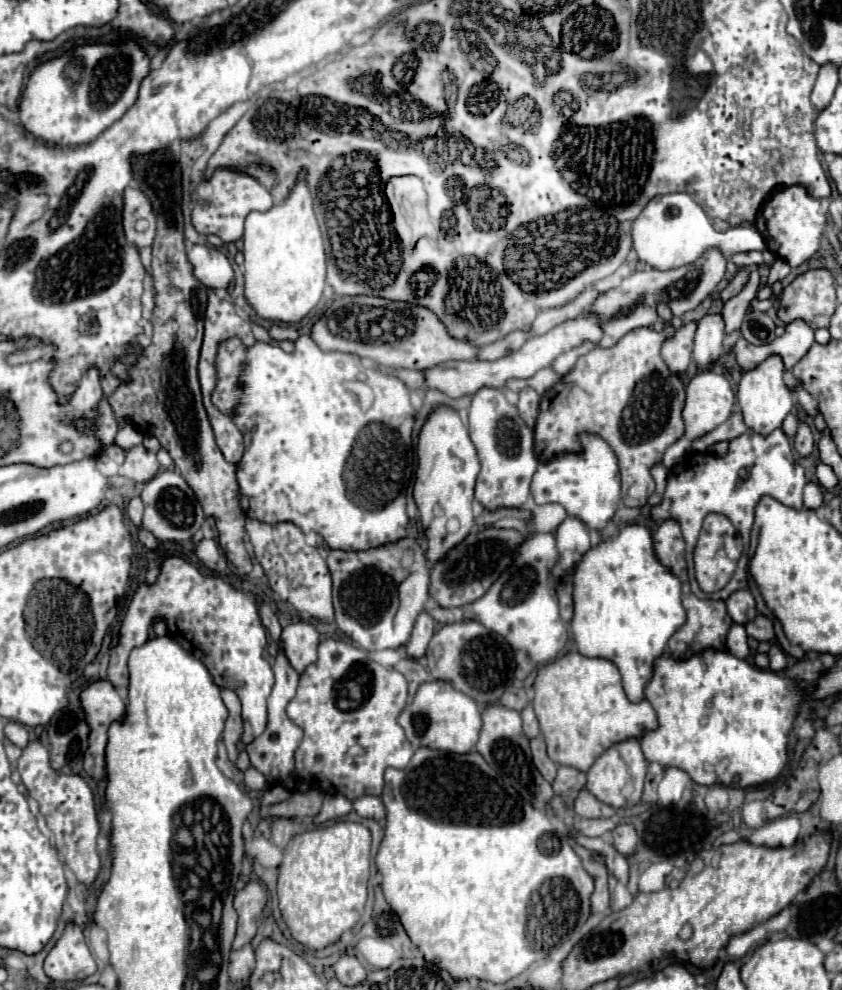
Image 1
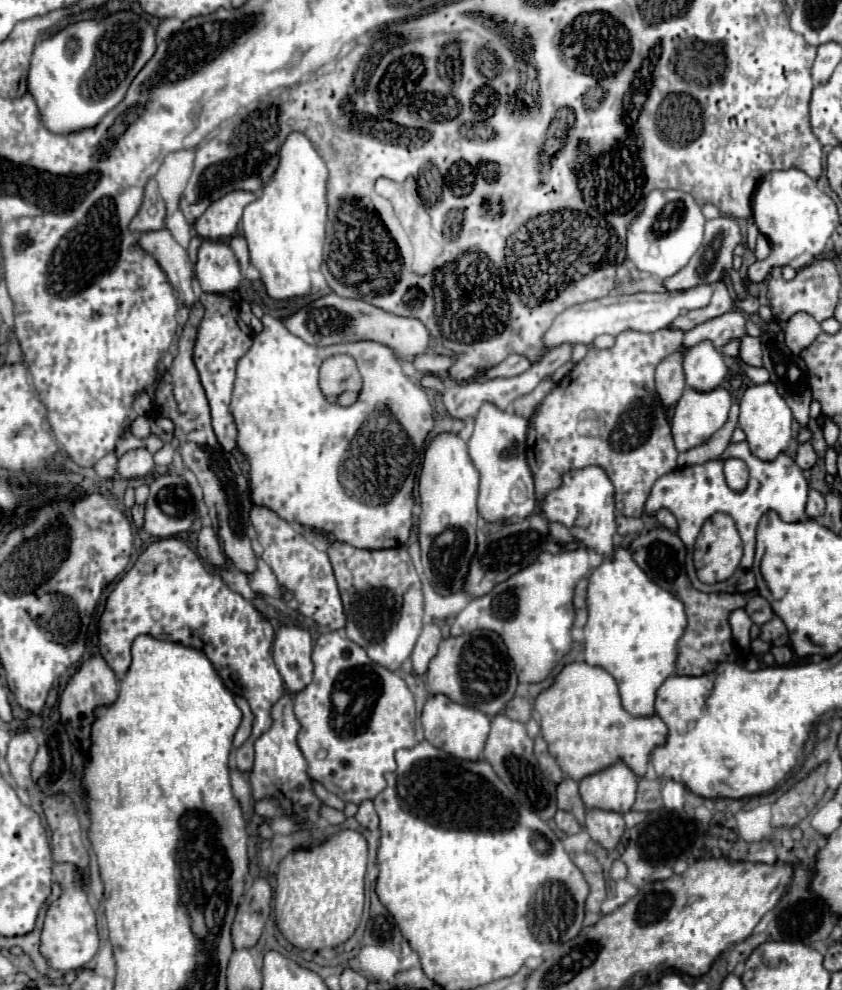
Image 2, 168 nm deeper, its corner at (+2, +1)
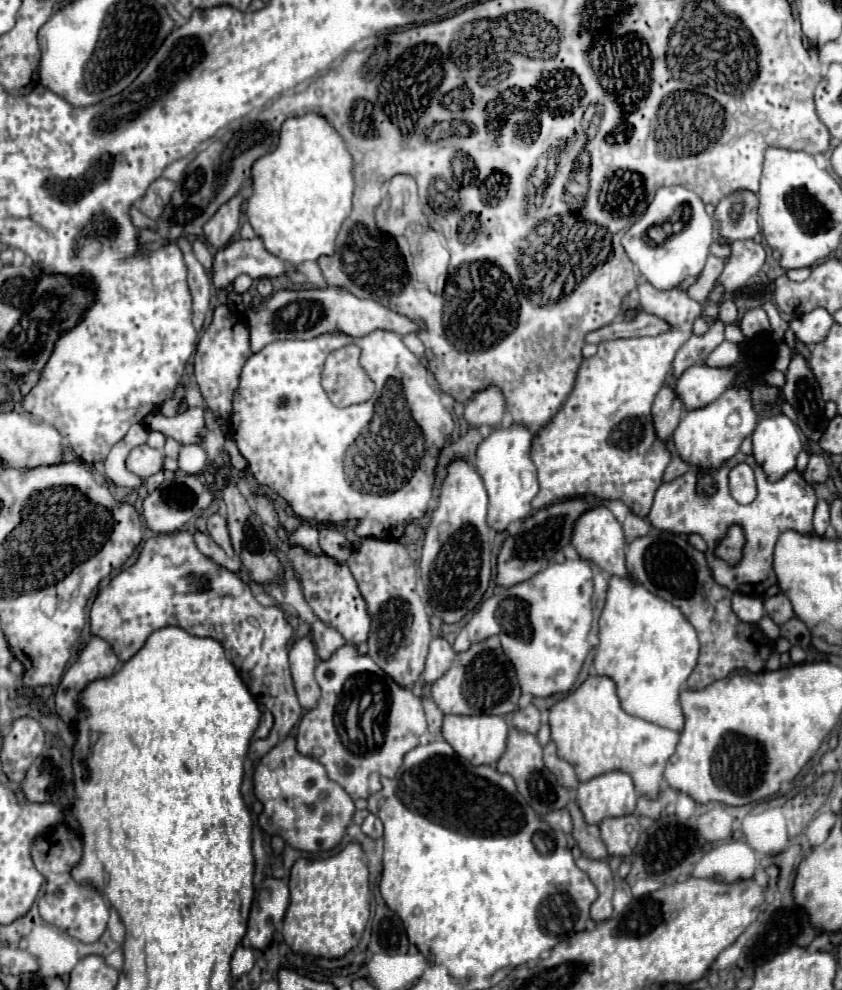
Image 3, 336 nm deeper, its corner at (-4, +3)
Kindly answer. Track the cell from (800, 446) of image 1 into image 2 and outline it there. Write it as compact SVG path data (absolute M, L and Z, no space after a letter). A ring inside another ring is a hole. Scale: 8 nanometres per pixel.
M800 443L796 451L796 463L800 469L810 469L816 463L816 453L810 443Z

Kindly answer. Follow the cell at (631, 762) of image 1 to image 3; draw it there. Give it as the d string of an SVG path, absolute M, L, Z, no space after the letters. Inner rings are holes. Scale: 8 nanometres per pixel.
M612 771L580 783L576 791L578 807L586 823L600 825L608 817L630 815L636 807L636 789L630 775Z

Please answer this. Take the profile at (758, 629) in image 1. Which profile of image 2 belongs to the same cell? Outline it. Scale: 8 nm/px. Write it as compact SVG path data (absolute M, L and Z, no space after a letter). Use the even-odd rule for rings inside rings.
M774 617L766 625L760 627L760 639L770 643L770 645L788 645L790 643L786 625L782 623L780 617Z

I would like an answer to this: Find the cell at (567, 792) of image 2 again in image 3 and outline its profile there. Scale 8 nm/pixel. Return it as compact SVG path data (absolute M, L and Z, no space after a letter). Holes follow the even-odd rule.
M570 801L568 803L568 811L572 815L572 823L574 823L574 829L572 829L572 837L576 839L578 847L582 849L584 855L588 855L588 859L602 859L606 861L608 859L608 851L604 847L604 841L600 837L600 829L598 825L588 825L576 805L576 801Z

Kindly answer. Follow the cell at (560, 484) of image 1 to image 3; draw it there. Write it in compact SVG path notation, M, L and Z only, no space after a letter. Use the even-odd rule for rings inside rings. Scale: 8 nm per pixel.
M598 507L592 511L586 511L574 527L574 535L572 535L572 547L578 551L578 555L582 559L588 559L590 563L594 563L596 567L600 567L602 571L606 571L608 575L616 575L616 577L626 577L626 565L624 565L624 533L622 533L622 525L616 521L616 517L606 509L606 507Z

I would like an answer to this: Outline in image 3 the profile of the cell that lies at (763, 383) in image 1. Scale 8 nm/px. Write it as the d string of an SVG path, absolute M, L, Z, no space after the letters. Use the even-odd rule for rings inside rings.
M782 413L760 417L752 435L754 459L760 463L768 479L782 479L796 467L796 457L802 451L802 435L798 427Z

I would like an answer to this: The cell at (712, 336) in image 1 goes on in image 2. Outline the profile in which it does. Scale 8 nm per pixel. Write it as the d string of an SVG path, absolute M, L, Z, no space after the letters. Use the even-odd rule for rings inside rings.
M700 341L684 353L684 373L690 387L710 391L730 375L730 369L712 341Z

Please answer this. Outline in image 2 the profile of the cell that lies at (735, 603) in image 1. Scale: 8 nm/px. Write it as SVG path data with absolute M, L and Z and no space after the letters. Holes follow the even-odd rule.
M752 595L744 607L744 611L750 615L750 619L756 623L756 625L764 625L766 621L770 621L774 617L770 605L766 599L762 599L760 595Z

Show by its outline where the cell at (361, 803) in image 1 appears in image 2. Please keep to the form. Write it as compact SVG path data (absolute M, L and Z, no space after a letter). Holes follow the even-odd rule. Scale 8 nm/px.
M362 801L360 807L358 807L358 813L356 813L356 821L364 827L368 827L370 831L376 831L378 829L378 815L374 811L374 805L372 801Z

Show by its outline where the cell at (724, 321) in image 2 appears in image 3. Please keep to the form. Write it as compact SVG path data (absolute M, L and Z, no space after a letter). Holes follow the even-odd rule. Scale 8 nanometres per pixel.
M714 321L708 329L708 333L696 337L692 335L676 353L674 361L672 361L672 373L674 377L680 377L688 367L702 363L706 359L708 353L712 353L720 343L724 341L724 323L722 321Z

